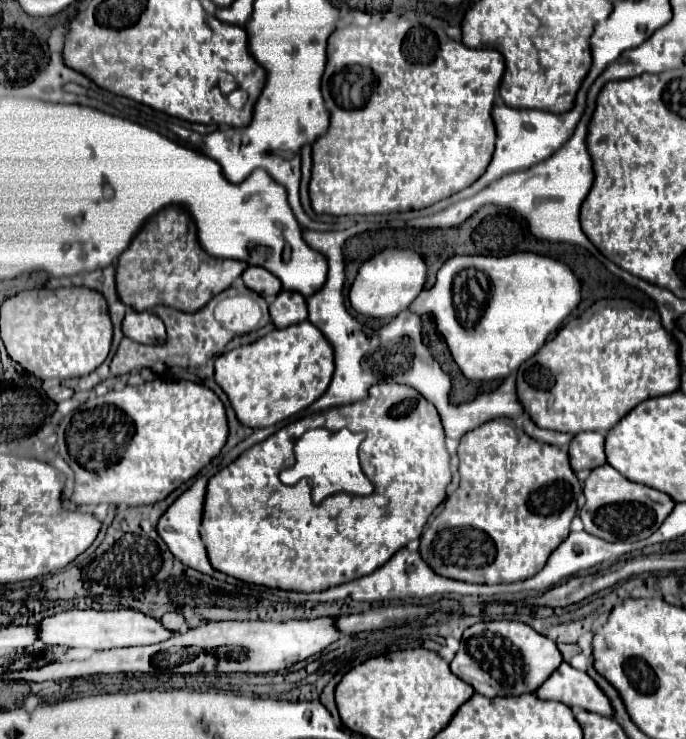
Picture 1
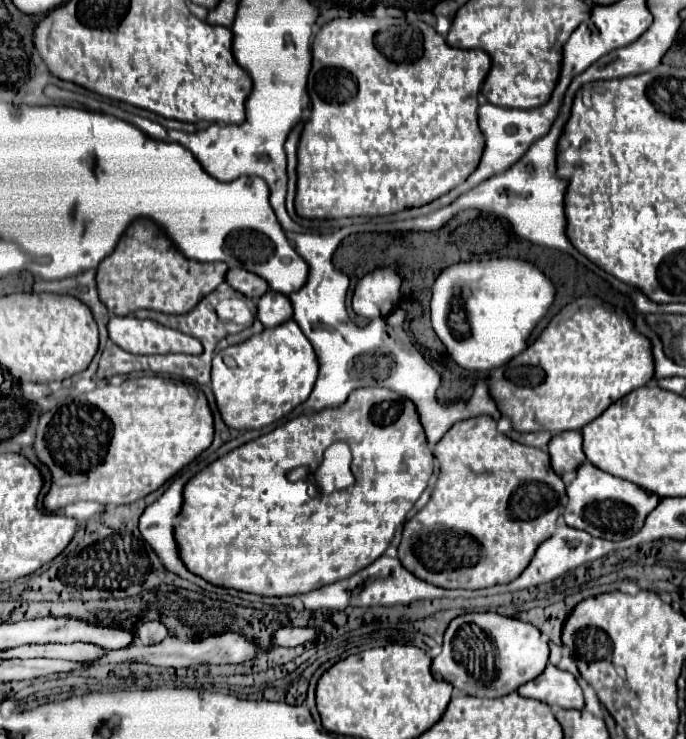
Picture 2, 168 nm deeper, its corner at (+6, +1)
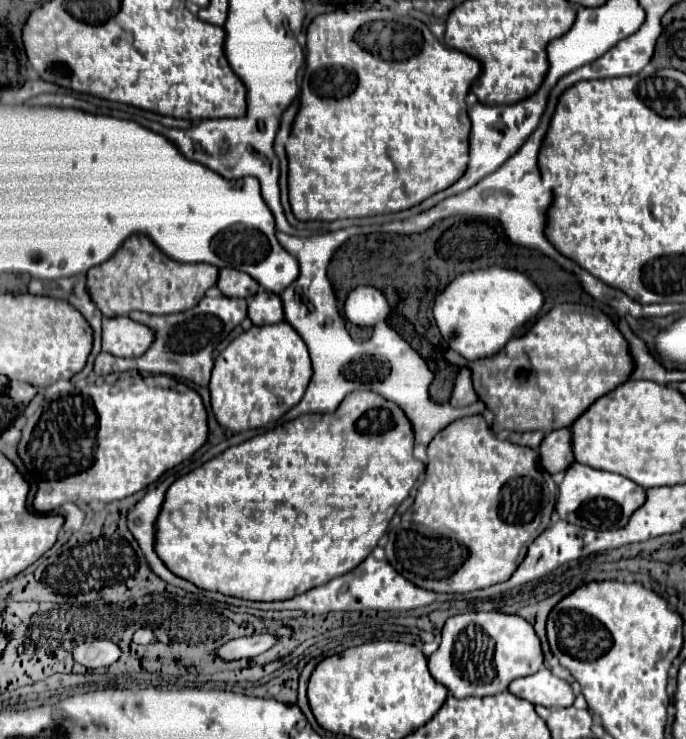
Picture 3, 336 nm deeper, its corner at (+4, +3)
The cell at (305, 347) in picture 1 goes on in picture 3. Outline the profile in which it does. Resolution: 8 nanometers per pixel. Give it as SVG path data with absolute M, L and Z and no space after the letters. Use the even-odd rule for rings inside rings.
M281 321L275 325L261 325L261 327L253 325L249 331L243 331L215 359L215 367L213 367L213 375L211 375L211 383L209 383L213 413L223 427L233 429L233 431L247 431L247 429L263 427L263 425L283 417L291 407L295 407L301 401L301 397L311 381L311 375L313 375L313 367L311 367L311 357L309 357L307 345L303 343L301 335L287 321Z

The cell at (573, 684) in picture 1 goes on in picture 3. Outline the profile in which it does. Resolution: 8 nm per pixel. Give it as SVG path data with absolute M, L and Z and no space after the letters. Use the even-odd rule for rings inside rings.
M541 669L535 675L515 679L509 691L533 705L543 707L571 707L575 693L565 679L559 679L549 669Z

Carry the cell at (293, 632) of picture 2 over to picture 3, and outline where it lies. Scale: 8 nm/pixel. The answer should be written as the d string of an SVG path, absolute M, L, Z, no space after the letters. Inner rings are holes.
M261 633L261 635L251 635L251 637L241 637L241 639L233 639L229 643L225 643L217 655L221 659L241 659L241 657L255 657L261 655L265 651L269 651L275 643L277 643L277 635L269 635L269 633Z

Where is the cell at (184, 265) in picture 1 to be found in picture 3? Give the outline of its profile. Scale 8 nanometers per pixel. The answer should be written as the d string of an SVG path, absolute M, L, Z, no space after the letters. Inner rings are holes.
M131 235L109 261L89 269L87 287L89 287L91 299L97 303L97 307L101 309L101 313L105 317L127 315L131 311L145 311L145 313L153 313L153 315L169 315L169 313L181 313L181 311L195 307L205 297L205 291L217 283L217 279L219 279L219 269L215 265L173 261L161 249L157 249L157 245L147 235Z

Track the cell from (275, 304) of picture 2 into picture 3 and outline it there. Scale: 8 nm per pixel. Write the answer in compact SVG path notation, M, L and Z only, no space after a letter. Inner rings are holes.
M261 289L249 303L249 319L253 321L253 325L281 323L285 319L281 297L277 293Z

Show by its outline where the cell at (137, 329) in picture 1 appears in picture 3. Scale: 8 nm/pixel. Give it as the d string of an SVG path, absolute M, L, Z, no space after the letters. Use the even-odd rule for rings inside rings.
M103 317L103 351L117 357L141 357L151 345L151 327L129 317Z

